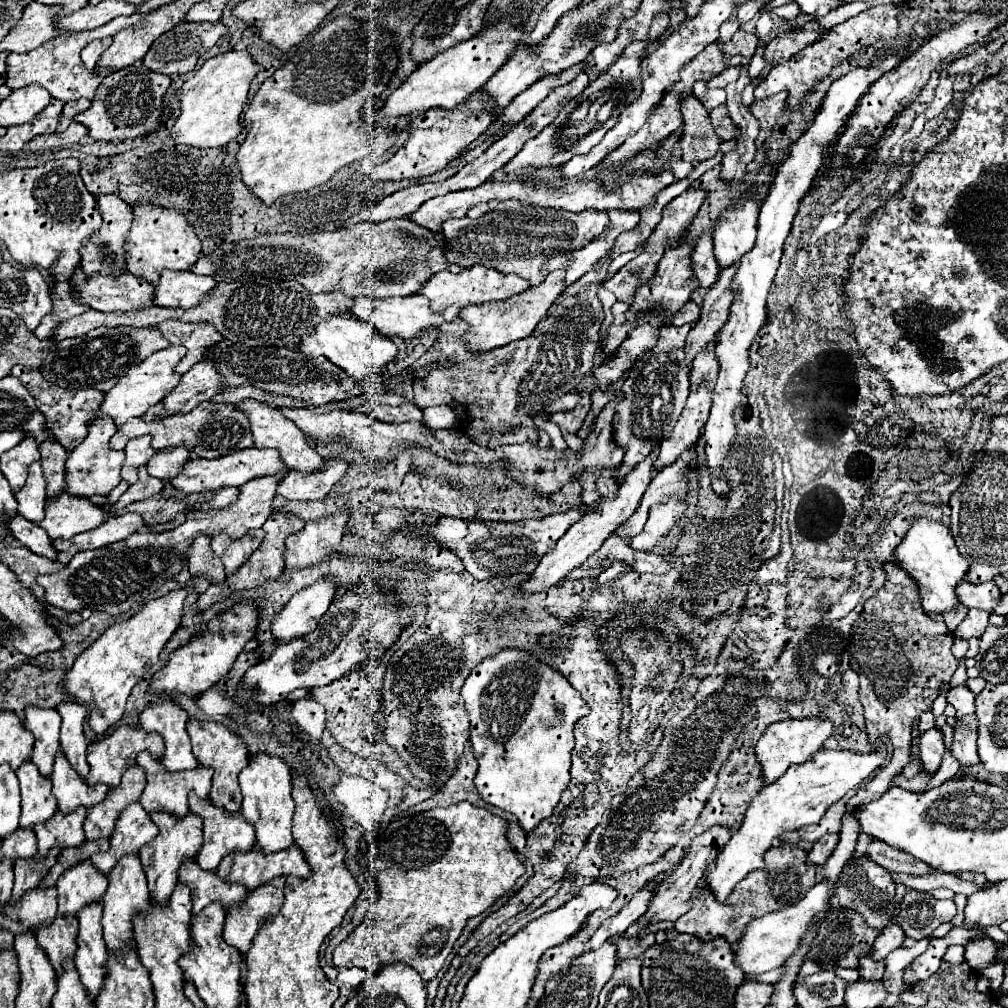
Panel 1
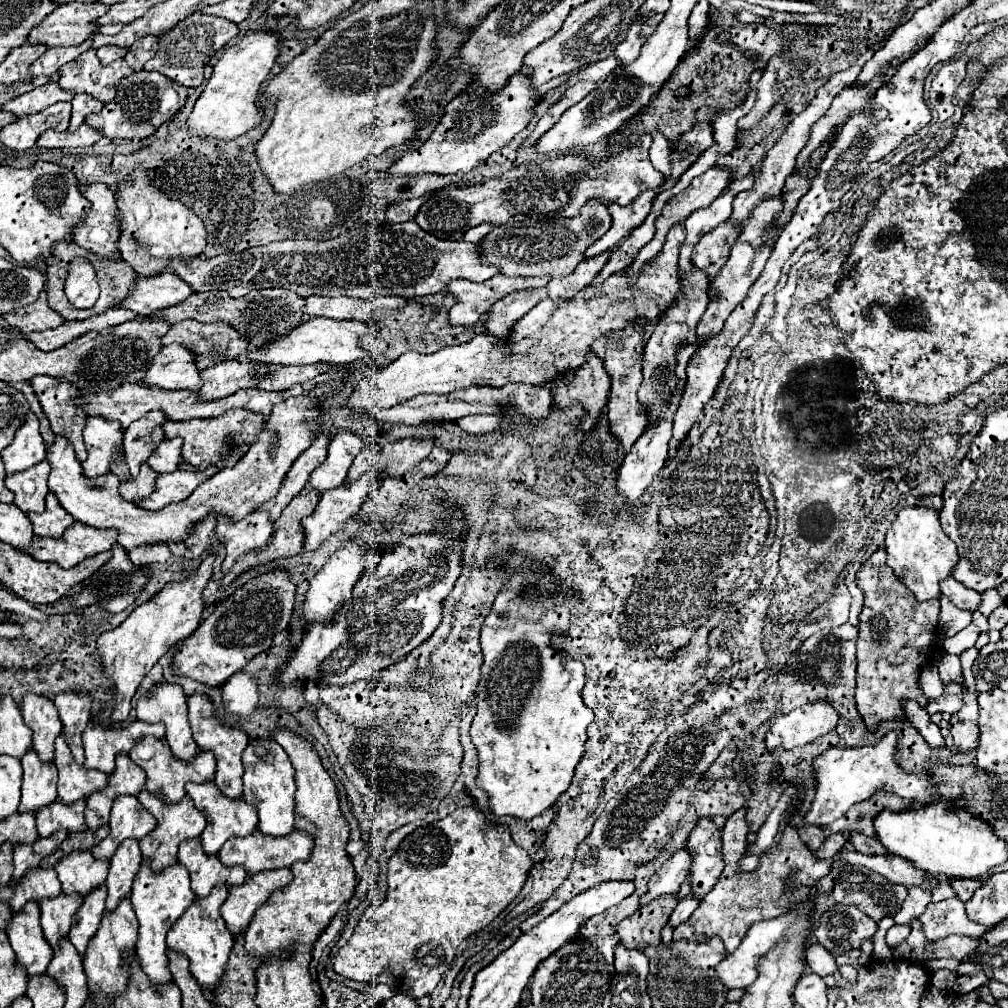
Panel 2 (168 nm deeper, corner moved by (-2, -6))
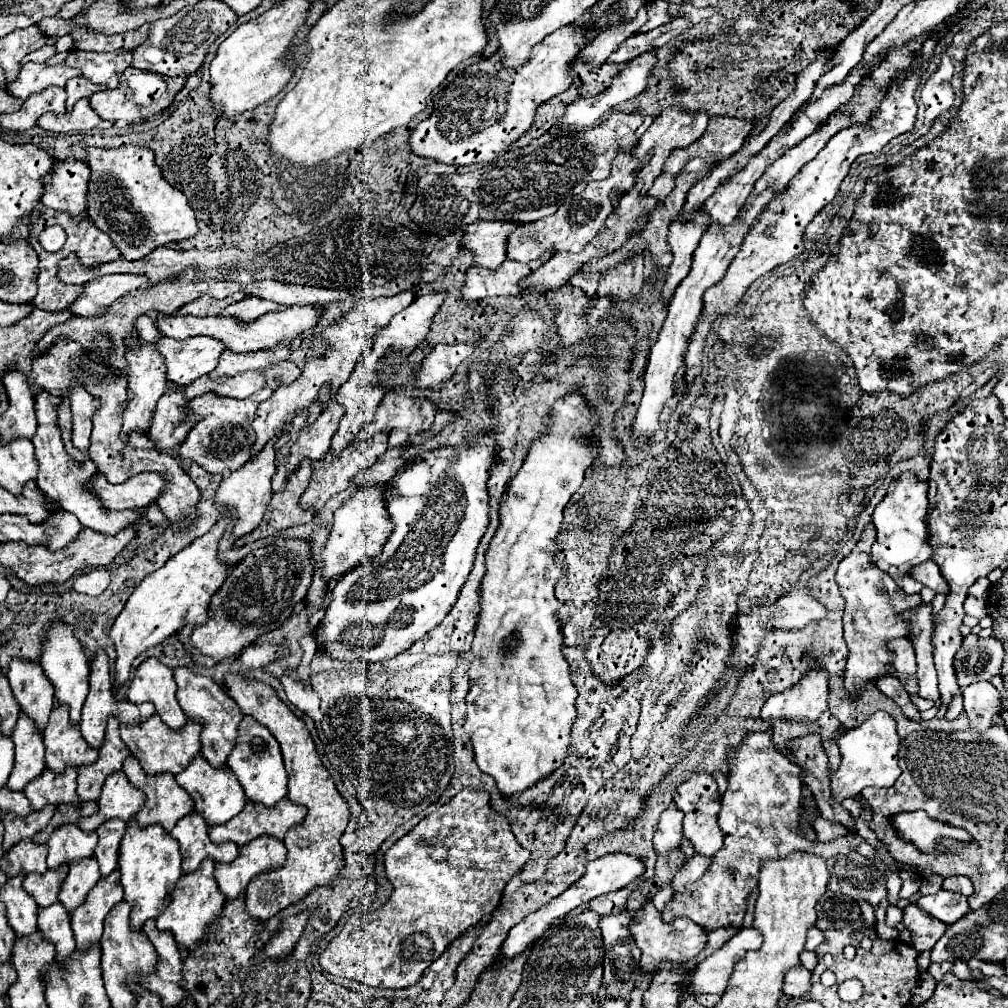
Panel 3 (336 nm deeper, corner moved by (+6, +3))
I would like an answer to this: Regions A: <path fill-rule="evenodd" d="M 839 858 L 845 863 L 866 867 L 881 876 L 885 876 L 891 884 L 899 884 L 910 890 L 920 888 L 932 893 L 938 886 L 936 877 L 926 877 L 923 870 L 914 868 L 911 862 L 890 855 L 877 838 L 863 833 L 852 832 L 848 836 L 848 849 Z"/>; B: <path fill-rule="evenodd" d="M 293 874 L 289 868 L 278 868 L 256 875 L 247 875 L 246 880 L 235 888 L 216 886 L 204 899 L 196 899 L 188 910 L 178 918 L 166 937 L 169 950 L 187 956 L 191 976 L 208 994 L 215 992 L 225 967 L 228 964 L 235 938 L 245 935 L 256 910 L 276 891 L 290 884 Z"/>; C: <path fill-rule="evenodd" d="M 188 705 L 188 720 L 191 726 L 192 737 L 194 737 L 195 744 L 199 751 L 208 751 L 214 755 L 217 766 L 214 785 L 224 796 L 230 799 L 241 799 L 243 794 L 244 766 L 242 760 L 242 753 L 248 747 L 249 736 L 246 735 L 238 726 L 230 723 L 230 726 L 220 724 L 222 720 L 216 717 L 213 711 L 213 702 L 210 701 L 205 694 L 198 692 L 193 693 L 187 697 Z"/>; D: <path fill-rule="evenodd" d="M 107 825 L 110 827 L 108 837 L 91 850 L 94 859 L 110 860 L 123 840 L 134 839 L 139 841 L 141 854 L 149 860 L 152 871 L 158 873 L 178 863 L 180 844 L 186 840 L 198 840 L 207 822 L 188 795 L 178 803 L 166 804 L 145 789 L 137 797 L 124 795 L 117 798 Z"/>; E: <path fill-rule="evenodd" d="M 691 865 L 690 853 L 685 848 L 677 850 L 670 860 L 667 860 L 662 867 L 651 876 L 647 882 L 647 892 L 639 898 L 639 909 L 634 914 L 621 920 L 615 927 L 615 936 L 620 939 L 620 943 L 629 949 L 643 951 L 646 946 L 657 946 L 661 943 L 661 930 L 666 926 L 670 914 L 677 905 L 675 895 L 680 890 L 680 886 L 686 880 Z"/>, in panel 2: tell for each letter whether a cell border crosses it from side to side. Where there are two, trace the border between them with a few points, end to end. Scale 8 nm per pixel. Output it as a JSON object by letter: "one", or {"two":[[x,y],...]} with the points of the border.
{"A":{"two":[[848,846],[850,845],[866,855],[888,854]]},"B":{"two":[[229,888],[227,896],[221,905],[220,914],[227,931],[234,939]]},"C":"one","D":{"two":[[137,797],[141,805],[156,821],[154,829],[139,841]]},"E":{"two":[[675,894],[665,894],[639,907]]}}

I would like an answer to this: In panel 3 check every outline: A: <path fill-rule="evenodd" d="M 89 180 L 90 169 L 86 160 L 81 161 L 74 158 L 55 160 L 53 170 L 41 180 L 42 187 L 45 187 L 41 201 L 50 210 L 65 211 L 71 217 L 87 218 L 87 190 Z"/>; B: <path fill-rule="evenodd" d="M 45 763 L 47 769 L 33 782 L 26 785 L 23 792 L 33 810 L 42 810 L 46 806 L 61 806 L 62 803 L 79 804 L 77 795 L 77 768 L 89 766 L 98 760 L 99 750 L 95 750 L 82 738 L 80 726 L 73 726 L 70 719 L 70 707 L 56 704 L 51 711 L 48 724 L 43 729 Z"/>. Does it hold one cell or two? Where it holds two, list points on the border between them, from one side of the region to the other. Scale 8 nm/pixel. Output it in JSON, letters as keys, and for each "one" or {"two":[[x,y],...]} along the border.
{"A":"one","B":{"two":[[76,768],[70,766],[59,773],[50,768],[47,769]]}}

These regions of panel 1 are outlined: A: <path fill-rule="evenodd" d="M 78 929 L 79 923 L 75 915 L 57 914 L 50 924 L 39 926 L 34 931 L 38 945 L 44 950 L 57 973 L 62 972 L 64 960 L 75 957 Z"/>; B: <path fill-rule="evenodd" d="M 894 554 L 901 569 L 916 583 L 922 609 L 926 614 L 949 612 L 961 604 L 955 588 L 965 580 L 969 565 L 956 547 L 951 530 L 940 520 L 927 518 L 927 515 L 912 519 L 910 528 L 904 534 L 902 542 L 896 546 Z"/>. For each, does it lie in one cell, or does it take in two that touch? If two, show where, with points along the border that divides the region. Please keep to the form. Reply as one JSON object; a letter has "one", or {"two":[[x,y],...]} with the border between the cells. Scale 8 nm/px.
{"A":"one","B":"one"}

